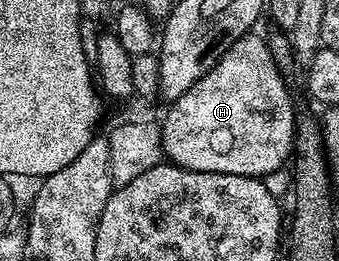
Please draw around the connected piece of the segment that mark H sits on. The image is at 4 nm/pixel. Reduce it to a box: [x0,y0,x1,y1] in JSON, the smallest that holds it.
[159,34,297,178]

